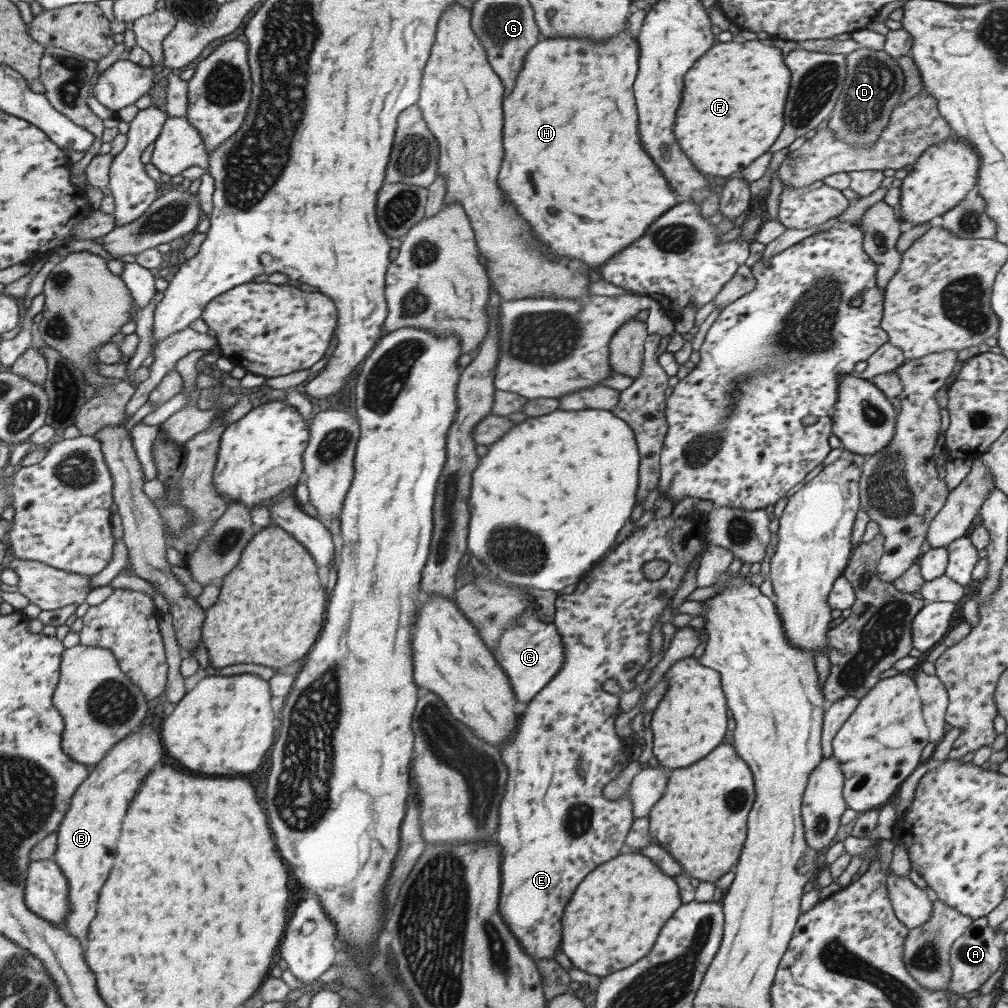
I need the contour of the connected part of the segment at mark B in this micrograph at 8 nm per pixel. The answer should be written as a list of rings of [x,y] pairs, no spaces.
[[[141,726],[137,732],[123,738],[107,751],[101,762],[85,777],[70,798],[56,834],[56,847],[52,860],[60,868],[68,888],[68,915],[64,916],[63,929],[81,940],[87,936],[87,926],[95,916],[95,902],[101,884],[105,882],[113,848],[119,836],[119,824],[125,808],[133,798],[141,778],[161,760],[159,734],[151,726]]]

